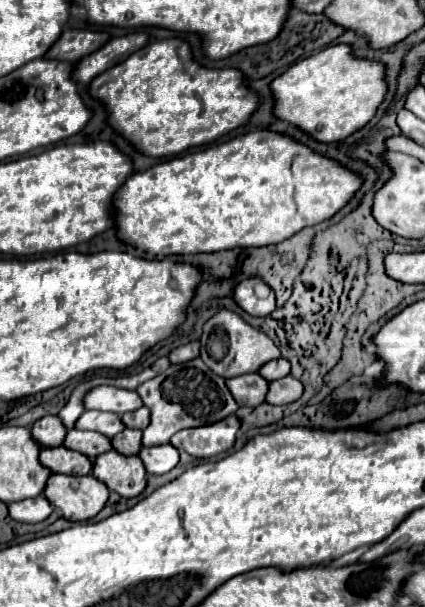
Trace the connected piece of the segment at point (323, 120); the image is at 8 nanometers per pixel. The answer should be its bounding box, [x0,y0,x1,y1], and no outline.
[270,45,386,143]

